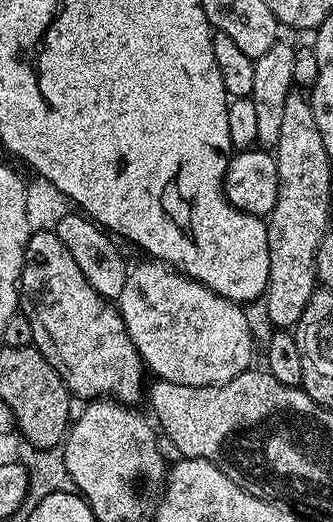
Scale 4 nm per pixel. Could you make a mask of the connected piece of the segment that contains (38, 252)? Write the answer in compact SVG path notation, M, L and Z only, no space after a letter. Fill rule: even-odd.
M51 229L40 230L37 234L35 231L28 235L28 242L24 246L24 266L20 270L18 306L24 315L28 317L34 328L34 345L36 349L42 352L42 356L46 356L46 360L56 369L58 376L62 376L69 395L75 396L77 399L79 399L78 397L84 398L83 400L104 400L109 398L125 404L136 404L139 398L141 401L145 397L146 381L144 382L144 374L146 375L146 367L144 361L140 359L139 352L136 351L134 344L128 338L119 309L109 299L98 296L98 292L94 292L94 288L90 288L90 284L86 284L86 276L82 276L78 264L74 264L74 256L70 256L70 252L66 252L66 244L62 244L62 240L58 240L58 236Z

